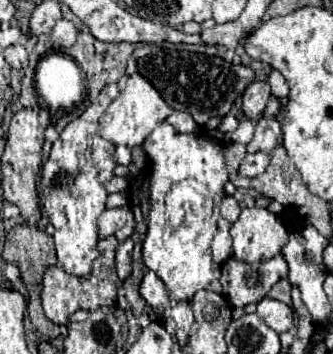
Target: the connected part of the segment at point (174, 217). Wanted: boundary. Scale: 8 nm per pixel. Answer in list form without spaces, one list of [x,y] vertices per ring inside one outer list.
[[[161,121],[151,135],[145,139],[143,149],[151,161],[151,213],[148,216],[147,237],[143,241],[143,263],[147,269],[157,273],[165,283],[173,303],[189,301],[199,289],[211,289],[221,293],[221,269],[211,259],[211,239],[217,231],[219,205],[225,197],[223,185],[229,181],[225,167],[225,157],[221,155],[221,145],[205,139],[203,135],[183,135],[177,133],[167,121]]]

